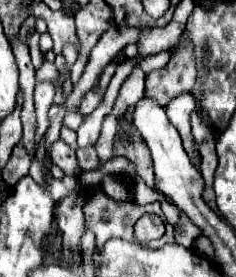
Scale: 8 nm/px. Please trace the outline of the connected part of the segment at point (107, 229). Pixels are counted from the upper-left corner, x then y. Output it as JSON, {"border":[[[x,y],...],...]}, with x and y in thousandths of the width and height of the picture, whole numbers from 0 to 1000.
{"border":[[[407,679],[407,686],[390,686],[390,700],[373,708],[373,722],[364,722],[364,736],[356,736],[347,758],[356,758],[364,816],[407,845],[407,895],[415,895],[415,903],[432,903],[441,881],[449,881],[458,866],[475,866],[475,859],[576,874],[568,830],[559,830],[559,823],[568,823],[568,801],[576,801],[593,780],[627,773],[627,765],[669,773],[695,809],[703,809],[703,852],[695,852],[695,874],[686,874],[686,881],[729,881],[729,874],[737,874],[737,823],[729,823],[729,809],[703,801],[703,780],[695,780],[695,765],[686,765],[686,751],[678,751],[678,729],[644,729],[644,736],[610,736],[610,744],[593,744],[593,736],[576,736],[576,729],[551,729],[551,722],[500,729],[500,722],[449,708],[432,679]]]}

